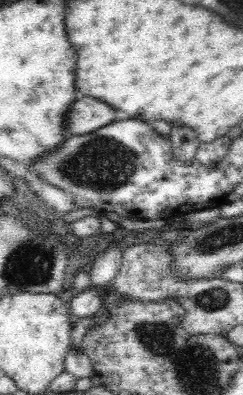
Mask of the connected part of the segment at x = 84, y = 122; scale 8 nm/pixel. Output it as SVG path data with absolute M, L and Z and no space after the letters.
M77 96L74 103L68 107L68 111L64 113L62 124L65 125L63 129L67 136L87 135L119 118L121 116L116 110L112 110L112 107L108 107L106 103L100 103L94 98Z

